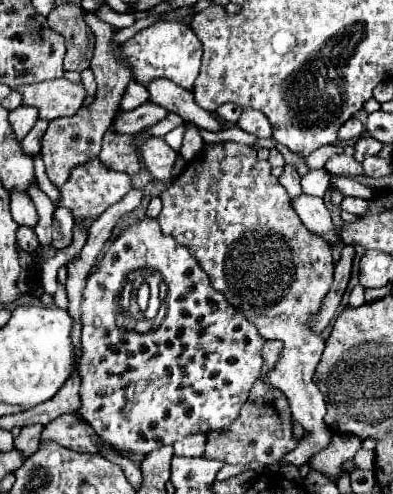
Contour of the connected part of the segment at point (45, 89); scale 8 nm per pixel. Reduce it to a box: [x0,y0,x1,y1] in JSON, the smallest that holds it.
[17,77,85,121]

